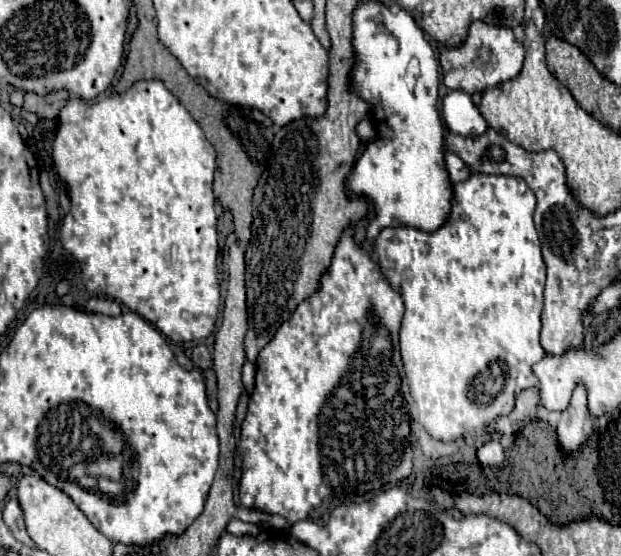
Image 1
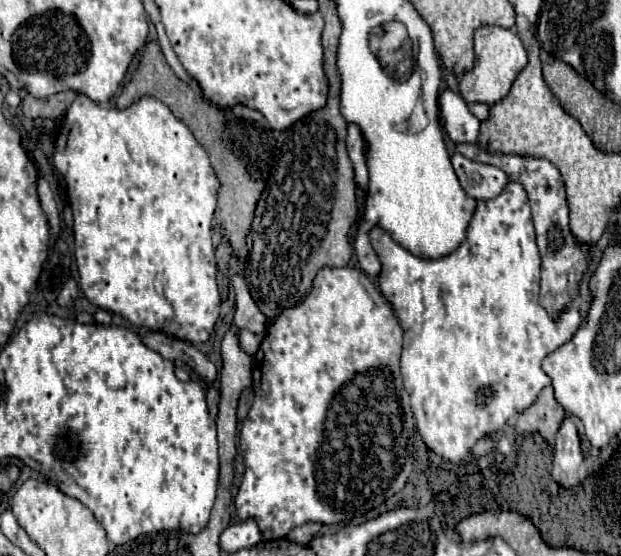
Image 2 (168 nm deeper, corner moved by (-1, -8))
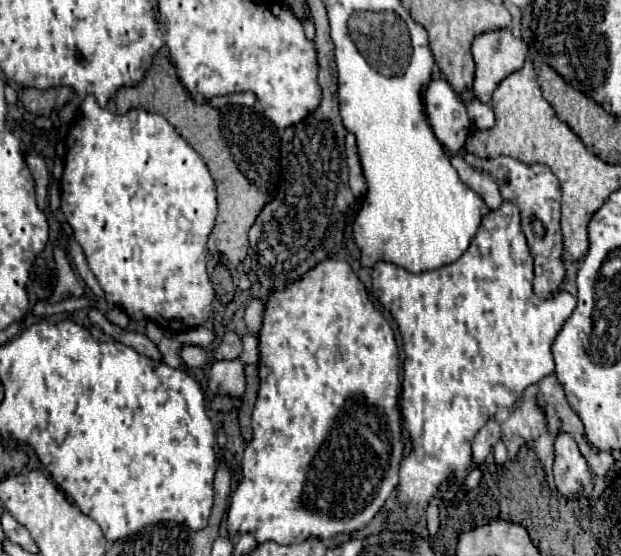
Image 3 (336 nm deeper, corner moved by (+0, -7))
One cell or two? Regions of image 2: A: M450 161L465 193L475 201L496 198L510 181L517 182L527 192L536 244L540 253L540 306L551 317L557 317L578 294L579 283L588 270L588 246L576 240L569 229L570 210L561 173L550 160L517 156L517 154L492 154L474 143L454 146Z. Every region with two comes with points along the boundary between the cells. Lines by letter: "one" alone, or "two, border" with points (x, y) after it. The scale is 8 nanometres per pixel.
A: two, border (453, 151), (475, 161), (496, 165), (510, 180)

